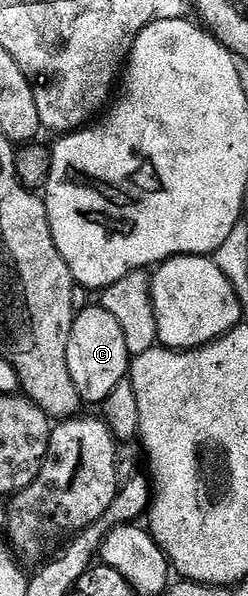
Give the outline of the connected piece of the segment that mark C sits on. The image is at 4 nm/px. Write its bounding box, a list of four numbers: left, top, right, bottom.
[67,304,131,404]

